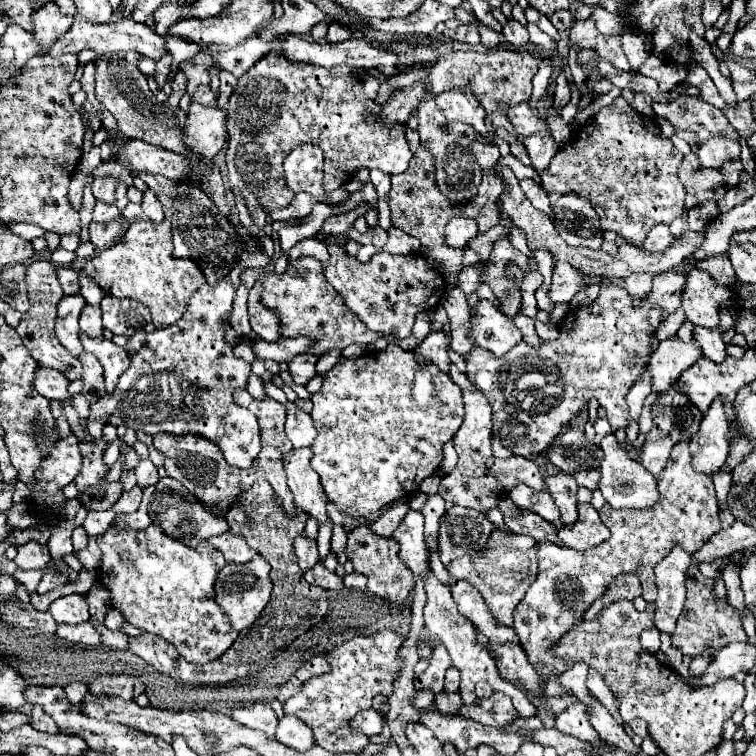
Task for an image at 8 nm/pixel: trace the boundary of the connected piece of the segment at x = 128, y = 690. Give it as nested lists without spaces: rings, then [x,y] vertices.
[[[126,674],[118,676],[98,676],[90,682],[90,694],[94,696],[120,696],[124,700],[132,700],[134,694],[134,678]]]

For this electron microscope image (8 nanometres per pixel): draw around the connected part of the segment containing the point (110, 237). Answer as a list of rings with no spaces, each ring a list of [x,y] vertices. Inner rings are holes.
[[[120,218],[120,220],[114,220],[114,222],[108,222],[108,224],[90,222],[88,230],[90,230],[90,242],[94,244],[96,250],[108,248],[108,246],[114,244],[116,236],[118,236],[120,230],[122,230],[122,218]]]

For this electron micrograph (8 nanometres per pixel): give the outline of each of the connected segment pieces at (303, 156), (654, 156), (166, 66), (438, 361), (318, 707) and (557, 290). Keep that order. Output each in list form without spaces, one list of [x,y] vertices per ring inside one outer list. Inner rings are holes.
[[[314,144],[296,146],[284,160],[286,184],[294,194],[306,192],[314,202],[336,206],[322,188],[322,150]]]
[[[616,98],[610,106],[602,108],[586,124],[572,132],[572,138],[556,152],[550,166],[544,168],[542,182],[544,190],[548,192],[574,192],[586,198],[600,216],[602,230],[612,230],[626,238],[630,244],[640,246],[652,226],[670,224],[674,218],[684,214],[686,190],[678,182],[678,166],[682,158],[684,156],[674,148],[672,142],[662,136],[654,118],[636,112],[624,98]]]
[[[164,54],[158,62],[156,62],[156,70],[154,70],[154,80],[156,84],[164,84],[168,80],[168,74],[170,74],[170,64],[172,64],[172,56],[170,54]]]
[[[430,332],[424,342],[414,350],[416,360],[420,364],[436,364],[442,372],[448,372],[450,358],[448,358],[448,338],[444,332]]]
[[[384,630],[370,636],[356,636],[334,648],[326,654],[332,670],[304,682],[302,690],[286,700],[284,714],[294,714],[300,720],[308,722],[308,726],[314,730],[318,746],[326,748],[328,752],[340,754],[362,750],[368,744],[368,738],[362,732],[352,730],[350,720],[356,716],[356,712],[370,708],[374,696],[392,694],[394,680],[400,674],[400,660],[396,656],[402,642],[402,636],[392,630]]]
[[[554,262],[554,274],[552,274],[552,282],[548,286],[548,298],[554,304],[570,302],[574,298],[574,294],[584,290],[582,278],[584,278],[584,274],[578,272],[576,268],[572,268],[568,262]]]

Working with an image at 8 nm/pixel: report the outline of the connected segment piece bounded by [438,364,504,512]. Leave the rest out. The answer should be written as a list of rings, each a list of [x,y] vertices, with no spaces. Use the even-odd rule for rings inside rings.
[[[454,364],[450,366],[448,376],[460,386],[462,390],[462,398],[464,398],[464,406],[466,406],[466,416],[464,422],[454,438],[454,446],[456,452],[460,456],[456,468],[444,476],[438,484],[438,494],[446,500],[446,504],[458,504],[464,508],[474,508],[478,512],[486,512],[488,508],[496,506],[496,500],[504,496],[504,490],[500,490],[496,478],[492,478],[492,474],[488,474],[488,470],[484,470],[484,458],[492,456],[492,414],[490,414],[490,404],[488,400],[468,382],[466,374],[460,372]]]

